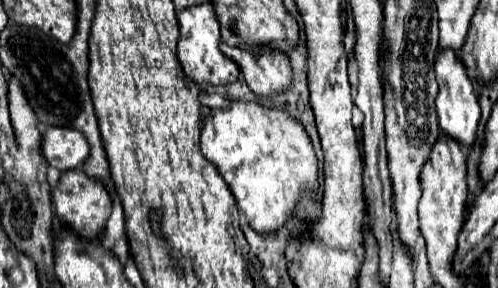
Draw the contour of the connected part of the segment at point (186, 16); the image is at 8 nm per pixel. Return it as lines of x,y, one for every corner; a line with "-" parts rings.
203,4
203,6
193,6
187,10
181,10
177,14
179,18
179,44
177,44
177,58
183,66
183,72
199,86
205,88
209,84
213,86
225,86
237,80
239,76
239,68
237,64
233,64
233,60
229,60
227,56
223,56
219,52
219,22
215,18
213,6
211,4

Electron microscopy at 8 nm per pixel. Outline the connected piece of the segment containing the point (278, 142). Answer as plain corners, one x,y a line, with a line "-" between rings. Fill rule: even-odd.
231,100
229,108
211,110
205,116
201,150
219,168
247,222
259,234
281,228
303,190
309,190
313,198
317,194
317,156
311,140
297,118
283,110

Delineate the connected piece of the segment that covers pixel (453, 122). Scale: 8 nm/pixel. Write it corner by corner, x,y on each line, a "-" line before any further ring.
439,50
437,60
435,60
435,74
437,74
437,82
439,82
439,94
435,100
437,106
437,118
439,118
439,126
441,130
455,138
465,150
469,150
475,142
475,132
477,132
477,124
481,118
481,108
477,102
477,90
473,86
473,82
467,76
467,70
463,68
463,62
459,60
455,50

